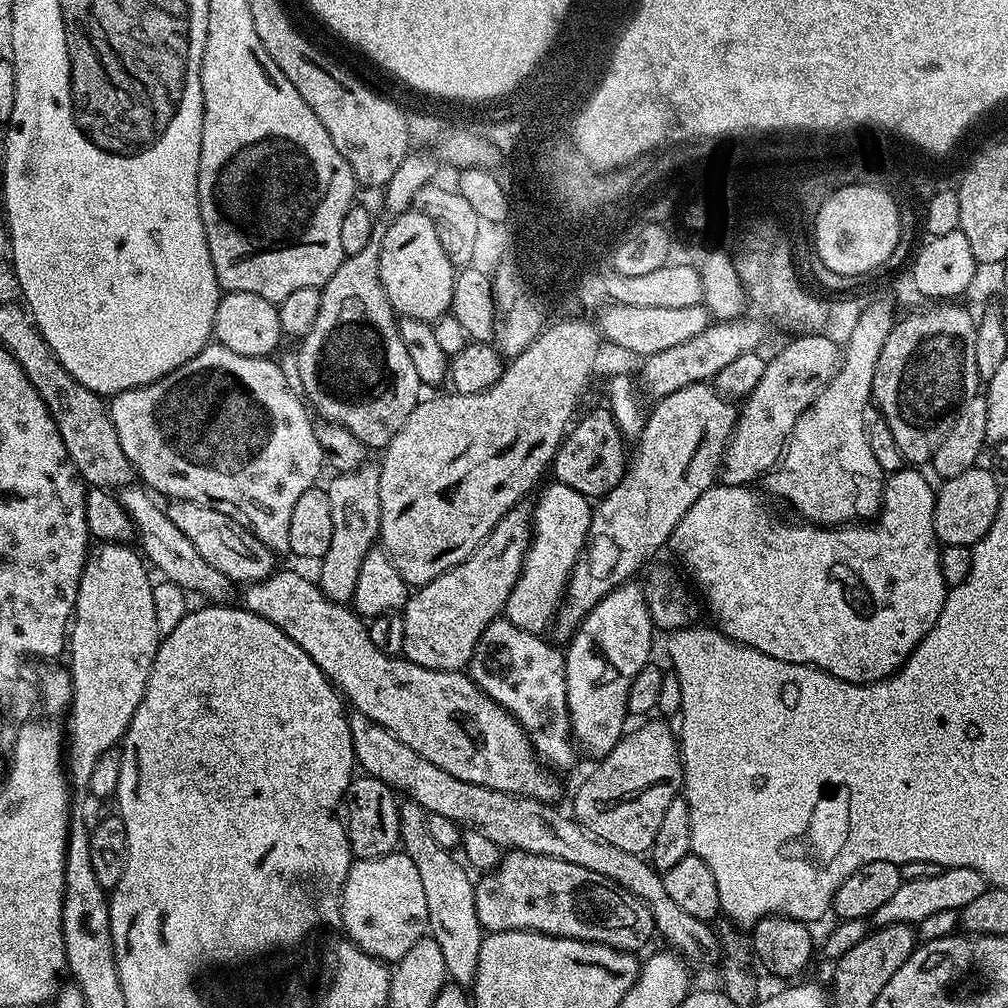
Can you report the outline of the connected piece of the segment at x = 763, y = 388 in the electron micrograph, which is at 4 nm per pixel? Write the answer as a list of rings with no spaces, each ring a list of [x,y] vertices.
[[[800,334],[792,338],[792,341],[776,357],[768,360],[766,374],[762,374],[762,382],[758,382],[758,386],[754,386],[754,390],[743,401],[742,407],[739,409],[736,417],[736,429],[732,432],[732,438],[724,450],[724,460],[720,463],[719,483],[730,486],[739,484],[748,486],[753,483],[751,480],[758,479],[763,472],[768,472],[775,464],[781,463],[788,446],[788,439],[798,418],[812,406],[818,398],[818,394],[830,382],[830,378],[840,366],[841,355],[841,345],[835,344],[828,334]]]

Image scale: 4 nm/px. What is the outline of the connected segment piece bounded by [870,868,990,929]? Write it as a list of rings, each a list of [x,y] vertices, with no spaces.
[[[946,868],[934,878],[918,878],[901,882],[898,890],[894,890],[894,895],[883,906],[878,906],[878,910],[873,913],[870,920],[877,929],[891,924],[917,926],[924,918],[932,917],[935,913],[941,913],[942,910],[959,912],[961,908],[970,906],[970,902],[974,902],[974,898],[979,898],[988,887],[990,887],[988,880],[982,878],[978,870]]]

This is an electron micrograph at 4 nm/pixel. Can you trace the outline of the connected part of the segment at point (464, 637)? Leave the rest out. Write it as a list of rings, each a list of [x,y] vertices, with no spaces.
[[[524,502],[515,504],[462,563],[446,570],[446,574],[423,584],[409,595],[408,605],[402,610],[406,626],[403,659],[430,670],[458,672],[467,669],[474,646],[478,638],[482,638],[482,630],[486,630],[488,623],[503,613],[510,598],[510,590],[514,590],[520,577],[524,556],[528,553],[528,544],[532,541],[532,508],[526,505]]]

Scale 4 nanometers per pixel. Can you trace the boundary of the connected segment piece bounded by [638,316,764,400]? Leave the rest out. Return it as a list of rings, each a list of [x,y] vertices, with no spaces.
[[[750,316],[709,323],[702,334],[695,335],[690,341],[643,359],[640,376],[638,375],[643,393],[657,400],[668,397],[675,390],[685,389],[686,386],[711,381],[715,379],[719,370],[722,370],[727,363],[734,362],[739,354],[757,351],[763,338],[763,324]]]

